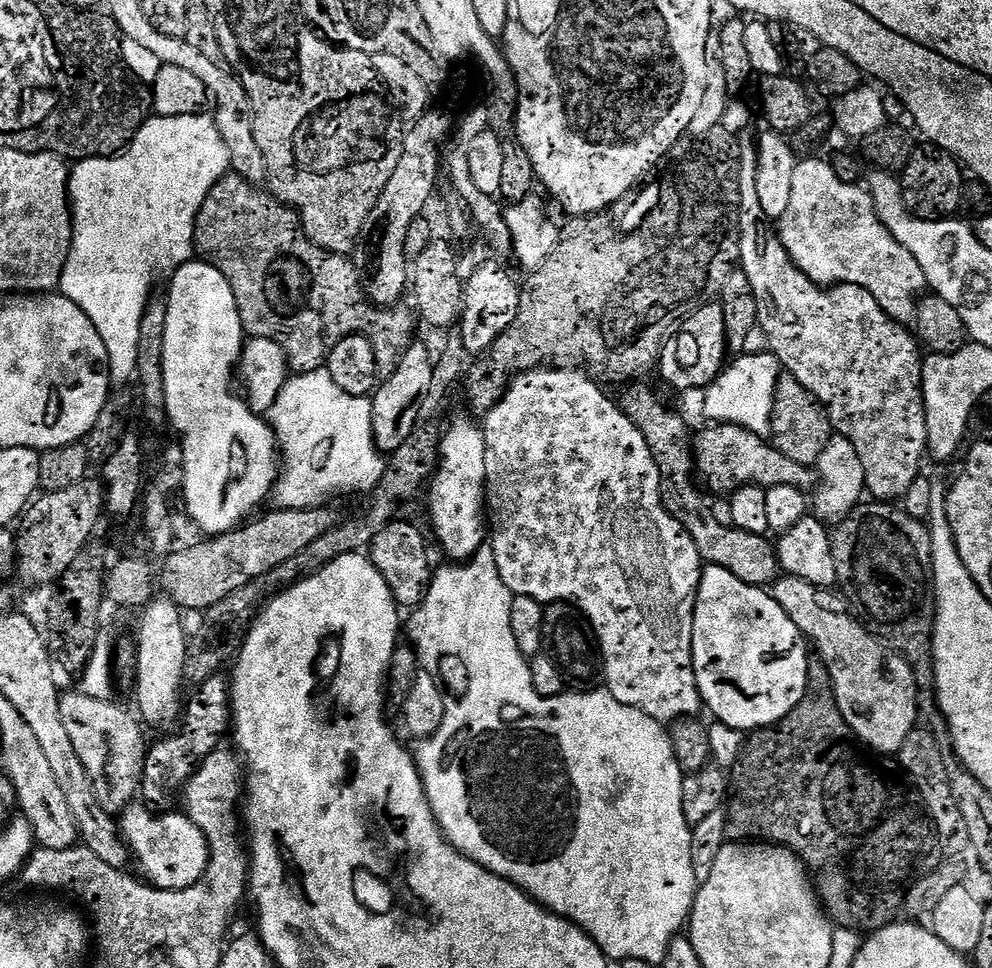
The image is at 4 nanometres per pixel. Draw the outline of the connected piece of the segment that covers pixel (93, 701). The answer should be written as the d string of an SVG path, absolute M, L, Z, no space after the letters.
M82 690L65 691L60 698L62 722L72 736L76 753L89 766L104 764L104 776L112 791L111 807L123 810L140 796L140 783L144 777L144 732L141 721L124 708L115 704L115 699L90 698Z

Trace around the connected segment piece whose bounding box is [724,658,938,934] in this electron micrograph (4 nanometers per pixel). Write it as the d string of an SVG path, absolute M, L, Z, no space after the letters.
M812 658L809 659L808 662L808 688L804 691L804 696L798 702L796 706L792 710L790 710L790 714L786 714L786 718L782 718L780 723L770 727L770 728L761 728L749 735L746 740L746 751L743 753L742 756L742 767L744 766L744 785L741 786L740 789L735 792L734 795L731 797L730 803L727 805L726 808L726 819L728 825L726 826L726 830L724 831L725 837L729 841L732 842L767 842L770 844L779 844L785 848L789 848L790 851L796 853L797 856L800 857L801 860L804 861L804 867L808 869L809 873L814 877L814 884L815 887L818 889L818 895L820 898L820 903L825 912L828 913L829 917L839 927L841 928L853 928L855 930L859 930L861 933L864 934L871 934L879 929L884 928L887 924L893 923L897 919L896 915L901 915L902 909L904 907L904 899L906 898L908 891L915 886L917 880L924 879L925 876L928 875L929 872L932 871L933 868L936 867L938 863L938 857L936 857L936 848L938 849L938 837L936 834L935 827L929 819L927 815L921 814L921 816L915 816L912 811L915 810L917 801L914 799L914 788L911 783L905 782L902 779L901 773L898 771L898 764L895 759L892 758L885 758L883 755L880 754L873 754L865 745L860 743L859 738L856 736L855 730L853 730L850 725L846 722L846 718L842 718L842 710L838 706L838 698L836 697L836 691L832 689L832 673L829 672L827 664L824 663L823 659L820 658Z

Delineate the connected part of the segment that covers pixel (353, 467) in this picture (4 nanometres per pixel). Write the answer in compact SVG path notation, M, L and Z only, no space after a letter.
M326 370L301 372L293 375L278 394L270 413L270 424L276 433L282 471L274 485L275 507L315 508L328 502L331 496L344 496L347 492L371 493L380 484L386 471L386 460L376 449L372 433L372 402L368 396L346 394Z

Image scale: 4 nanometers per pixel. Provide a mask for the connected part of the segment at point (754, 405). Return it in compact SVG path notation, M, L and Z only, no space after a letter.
M771 354L764 356L741 355L727 365L717 376L713 384L709 384L704 396L705 421L717 424L737 424L754 434L767 437L772 431L772 407L776 384L782 375L779 360Z

